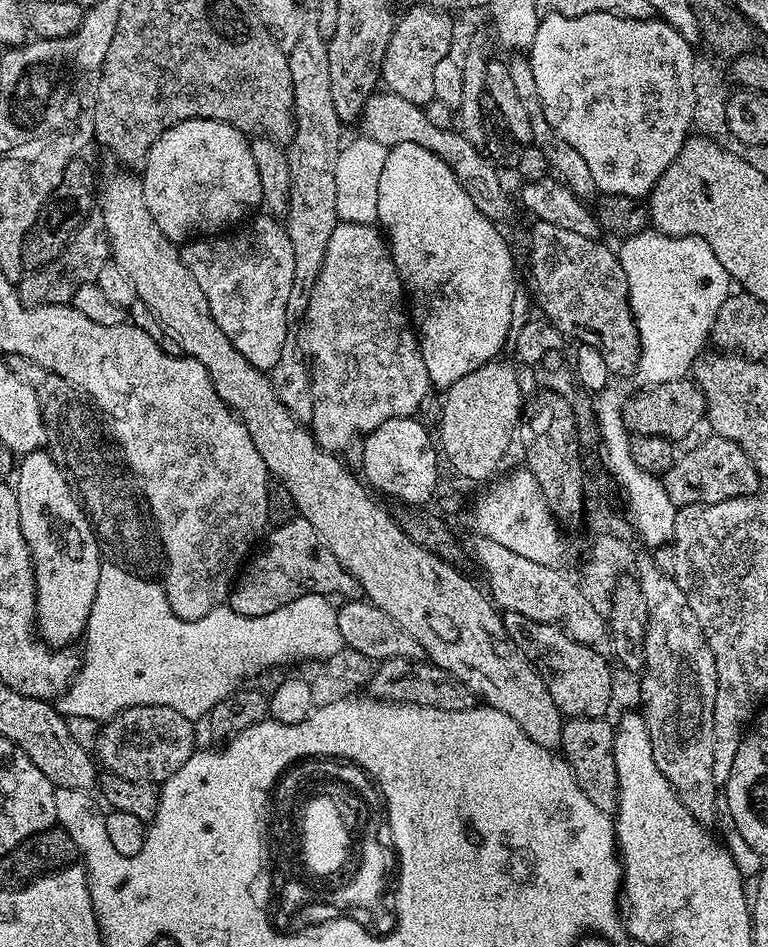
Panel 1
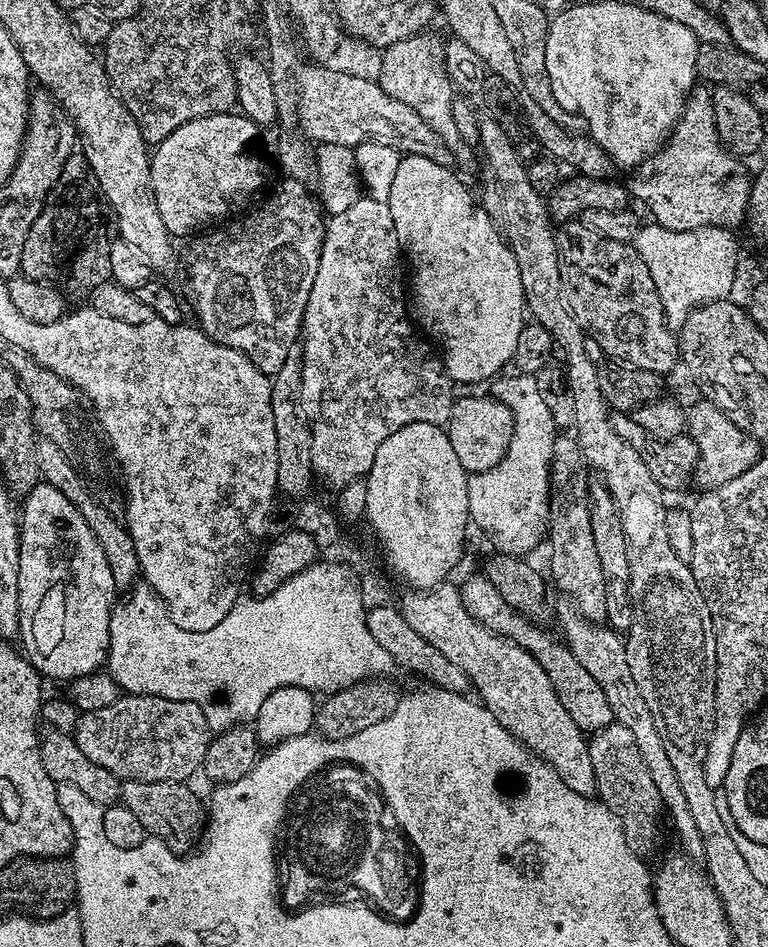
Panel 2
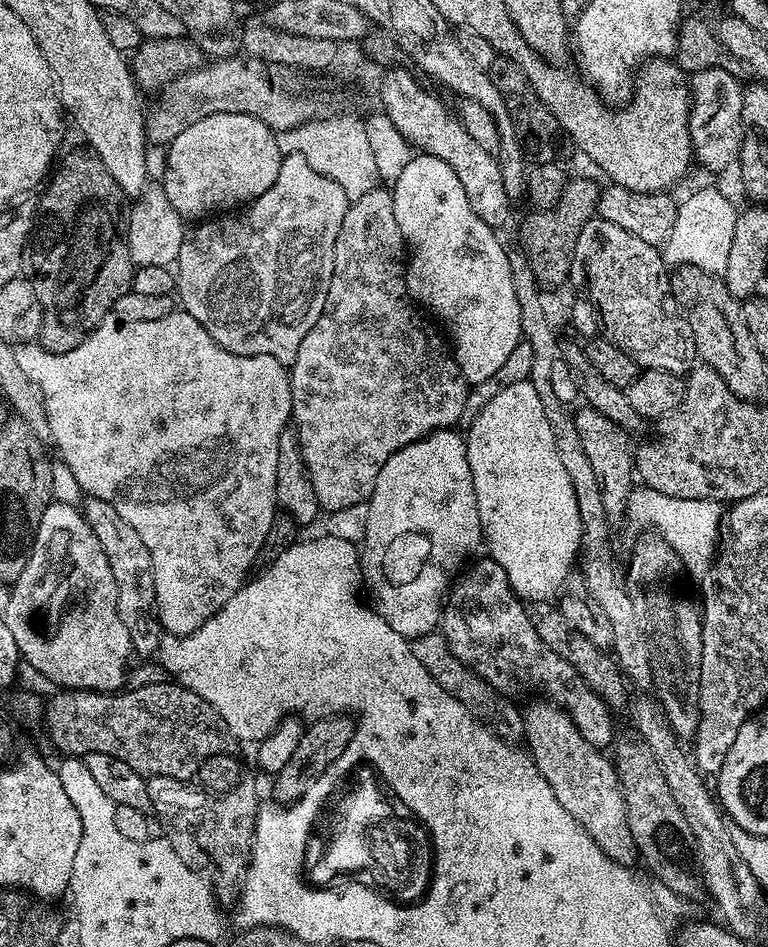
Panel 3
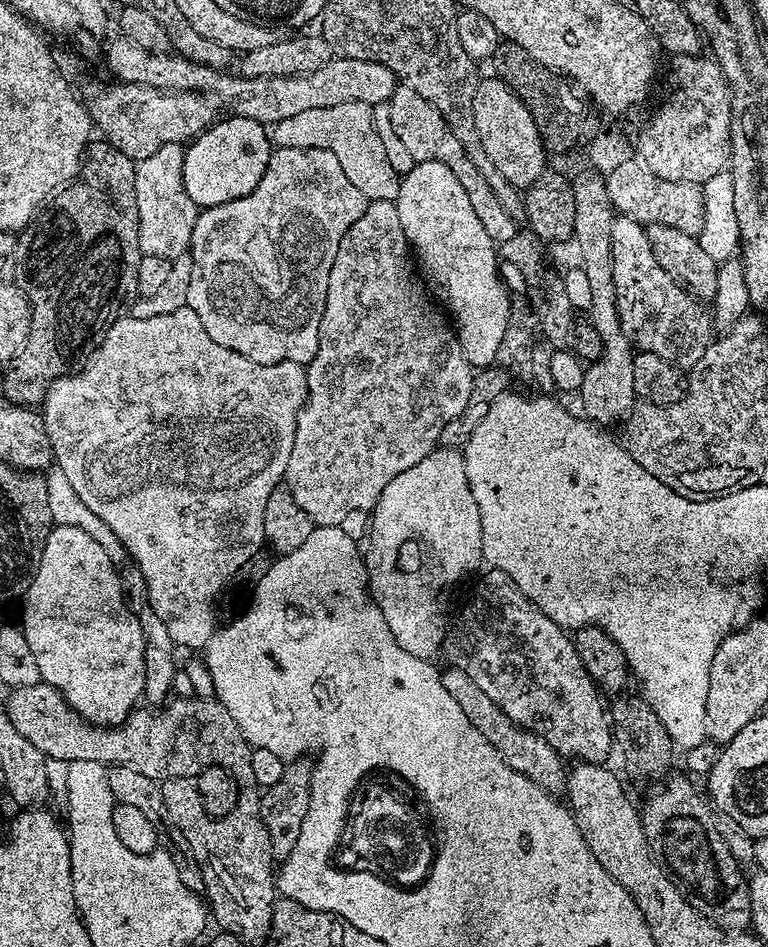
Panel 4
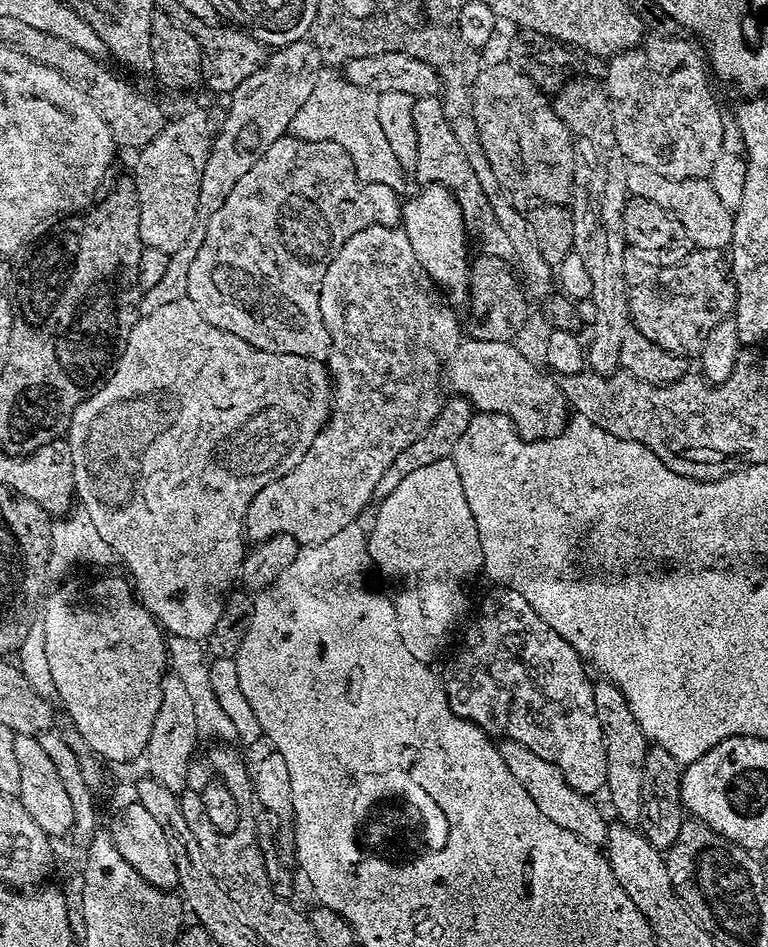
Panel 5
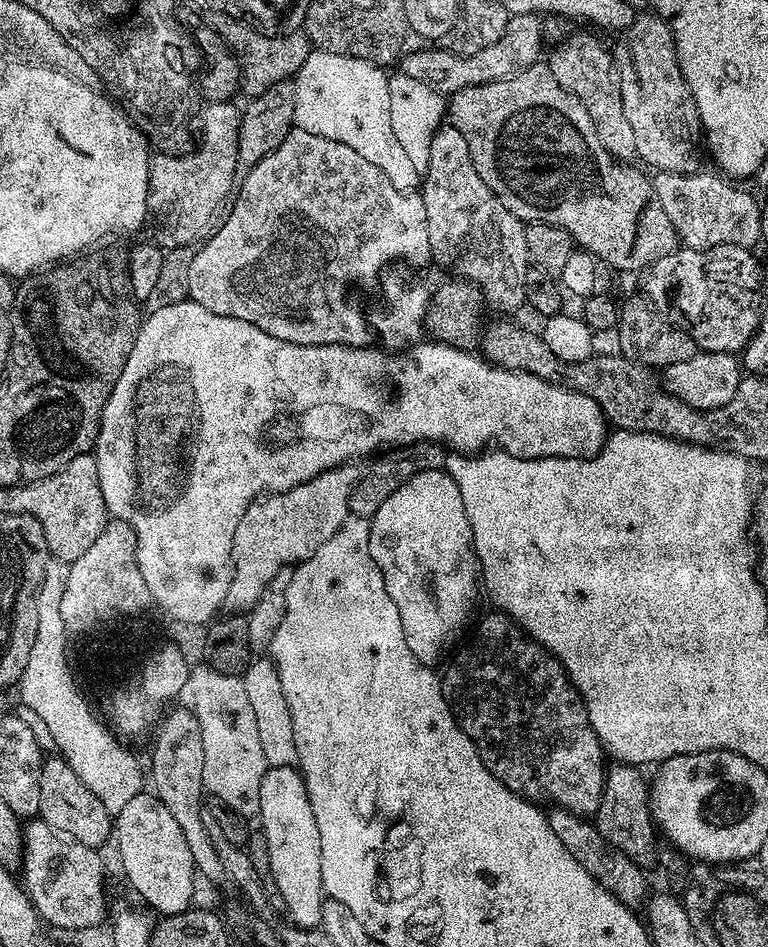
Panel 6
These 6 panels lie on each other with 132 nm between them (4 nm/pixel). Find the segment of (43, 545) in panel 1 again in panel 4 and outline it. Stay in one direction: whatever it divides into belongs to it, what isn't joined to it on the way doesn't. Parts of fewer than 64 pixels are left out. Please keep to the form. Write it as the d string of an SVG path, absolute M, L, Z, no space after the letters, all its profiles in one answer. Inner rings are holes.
M55 525L49 531L46 538L46 546L42 550L42 558L36 563L36 572L32 576L32 581L28 591L22 597L24 613L21 614L22 631L25 634L27 645L30 646L31 653L34 654L35 661L38 662L38 674L41 681L56 688L66 698L66 702L82 718L86 718L90 723L96 724L99 728L114 728L117 724L123 724L128 715L141 703L144 695L144 679L146 678L146 658L144 657L144 639L142 638L142 626L138 622L136 615L132 613L131 607L126 606L126 593L122 583L121 573L116 572L117 561L110 558L107 548L102 547L86 530L78 530L78 526Z

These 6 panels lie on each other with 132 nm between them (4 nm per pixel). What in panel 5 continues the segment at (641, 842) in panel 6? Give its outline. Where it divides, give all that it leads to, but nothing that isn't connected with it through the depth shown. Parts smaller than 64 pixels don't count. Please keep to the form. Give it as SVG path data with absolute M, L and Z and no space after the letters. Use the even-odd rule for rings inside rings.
M603 678L597 679L592 685L594 690L594 710L598 714L598 722L604 731L604 745L606 746L606 782L604 788L608 792L608 800L616 811L615 819L629 826L635 825L640 818L642 810L642 770L644 759L650 747L650 741L644 737L634 714L630 714L630 708L620 688L614 686Z

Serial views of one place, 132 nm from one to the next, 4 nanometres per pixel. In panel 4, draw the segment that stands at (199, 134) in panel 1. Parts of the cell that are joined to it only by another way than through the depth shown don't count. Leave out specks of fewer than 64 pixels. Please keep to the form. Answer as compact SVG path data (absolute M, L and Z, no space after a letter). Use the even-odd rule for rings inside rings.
M229 115L224 119L228 120L217 119L211 128L205 128L184 149L182 182L186 186L186 194L200 210L213 208L230 202L234 198L242 198L246 194L250 194L250 190L254 190L254 186L258 186L258 182L262 182L262 174L266 174L266 166L274 151L269 129L265 125L241 116Z

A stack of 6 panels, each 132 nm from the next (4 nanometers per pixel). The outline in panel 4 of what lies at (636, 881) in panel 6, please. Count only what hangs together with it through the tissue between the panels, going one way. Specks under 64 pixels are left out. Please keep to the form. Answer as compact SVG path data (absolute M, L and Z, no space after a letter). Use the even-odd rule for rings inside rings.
M448 666L441 671L440 677L442 686L446 686L446 690L450 690L450 695L454 697L454 702L462 706L466 718L470 718L470 723L478 726L482 738L490 742L494 750L498 750L504 765L510 766L513 772L522 774L533 786L545 788L550 794L560 794L565 791L566 764L554 750L554 746L550 746L550 742L543 740L536 732L530 732L522 726L512 724L510 718L506 718L506 714L502 714L498 706L494 706L491 698L487 694L482 694L478 686L474 686L474 678L468 677L462 670Z

